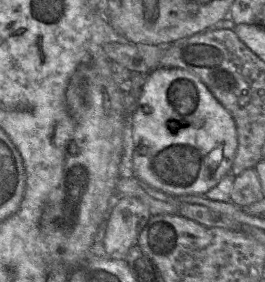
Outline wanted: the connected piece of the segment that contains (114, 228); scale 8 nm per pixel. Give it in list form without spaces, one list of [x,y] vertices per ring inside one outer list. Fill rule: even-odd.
[[[117,194],[105,222],[105,256],[125,259],[130,247],[137,244],[138,236],[150,217],[147,206],[141,200]]]

